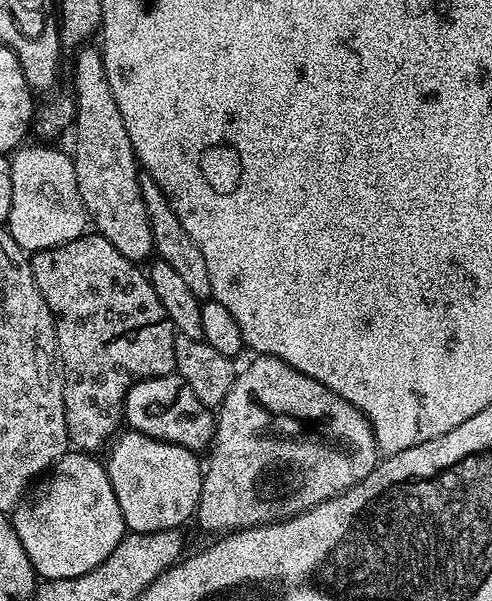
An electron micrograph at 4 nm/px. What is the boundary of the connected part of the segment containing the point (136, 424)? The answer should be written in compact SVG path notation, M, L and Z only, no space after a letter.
M175 371L135 382L125 396L124 420L130 430L194 451L204 450L212 442L215 428L210 406L199 403L199 399L195 399L195 391L191 391Z

